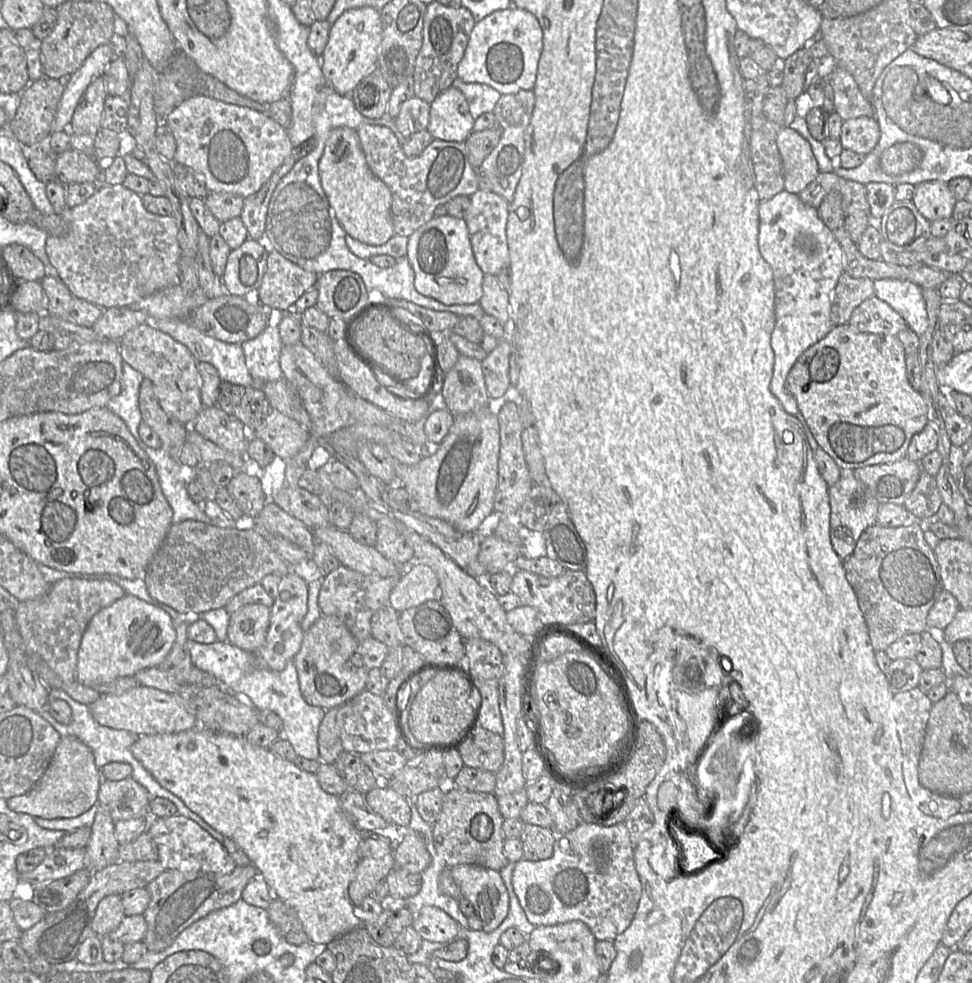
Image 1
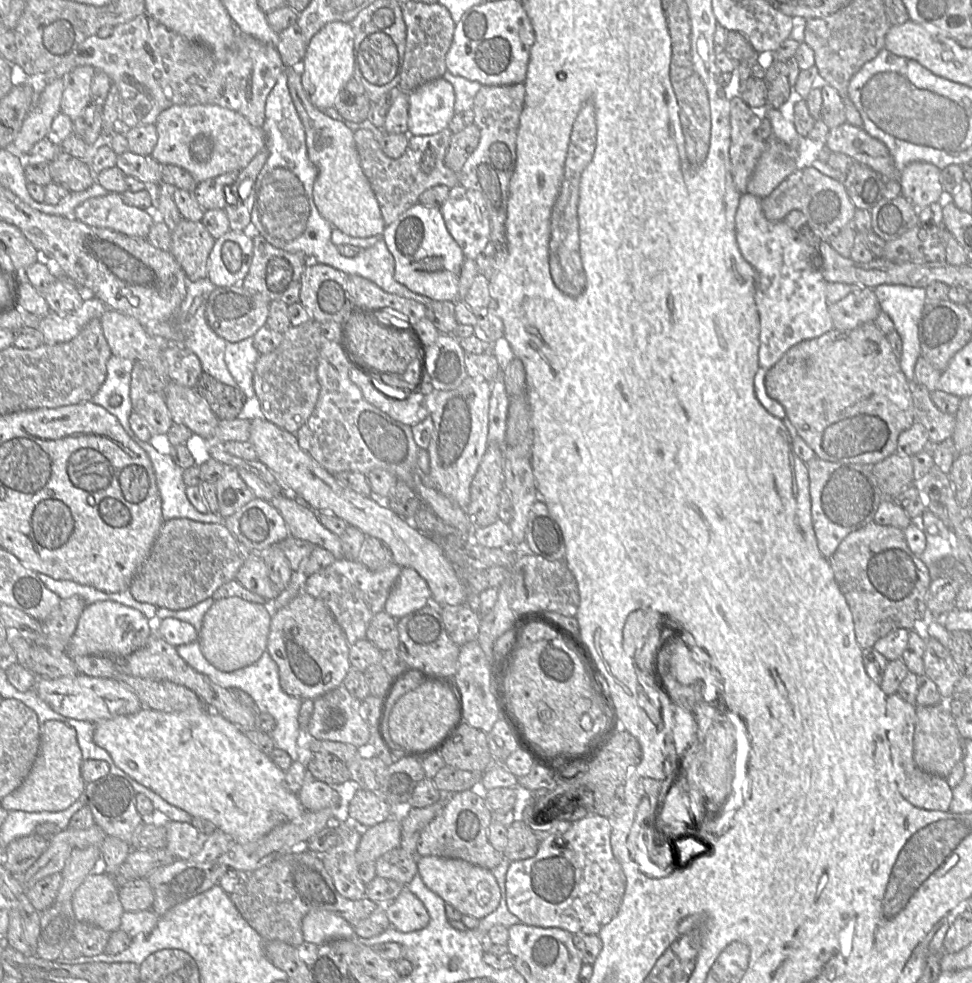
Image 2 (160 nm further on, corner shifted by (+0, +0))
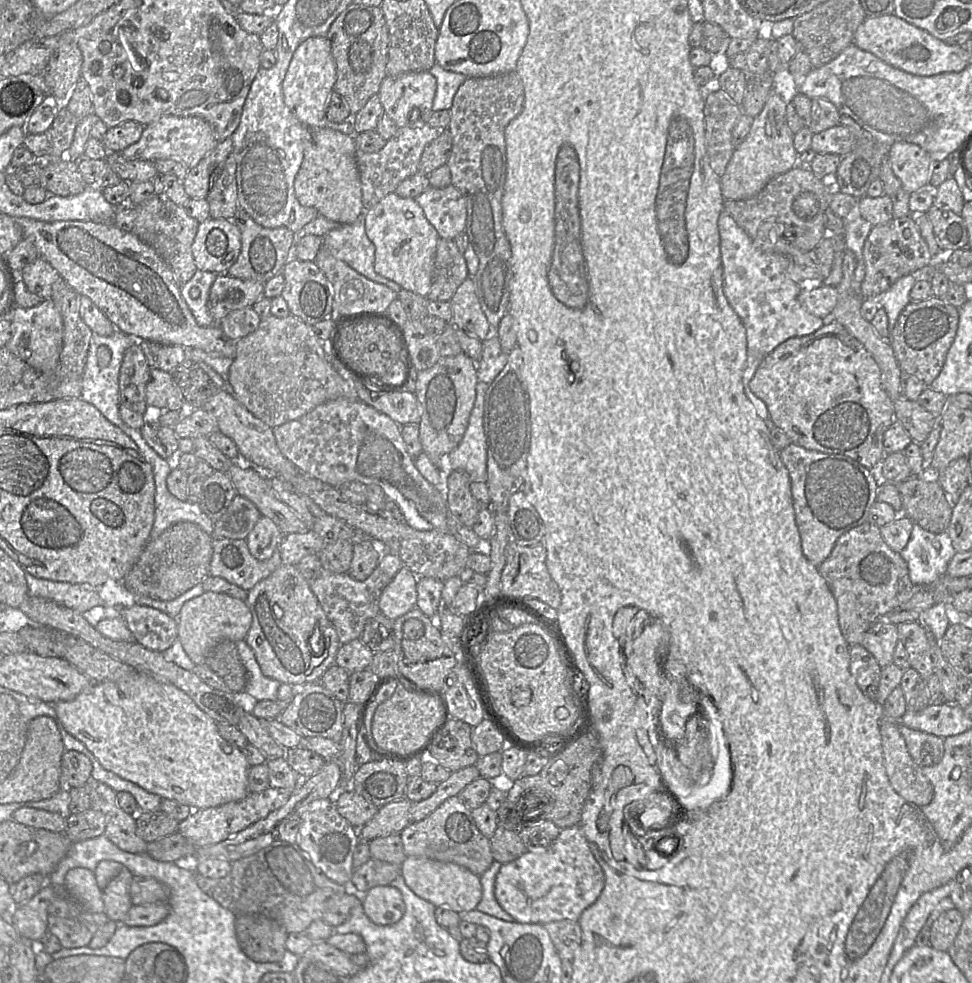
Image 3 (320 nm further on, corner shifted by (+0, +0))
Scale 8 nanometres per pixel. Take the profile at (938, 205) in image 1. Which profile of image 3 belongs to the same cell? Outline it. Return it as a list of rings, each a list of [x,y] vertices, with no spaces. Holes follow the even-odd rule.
[[[905,141],[895,142],[889,148],[889,160],[894,174],[909,194],[927,188],[931,157],[922,147]]]

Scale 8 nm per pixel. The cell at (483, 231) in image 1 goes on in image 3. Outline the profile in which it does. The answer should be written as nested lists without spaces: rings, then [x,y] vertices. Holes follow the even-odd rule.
[[[454,185],[430,187],[415,200],[440,237],[453,240],[458,234],[465,232],[466,200]]]

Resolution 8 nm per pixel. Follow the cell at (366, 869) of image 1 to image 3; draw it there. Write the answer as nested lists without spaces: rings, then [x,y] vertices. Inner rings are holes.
[[[403,797],[379,807],[377,813],[361,828],[356,828],[360,839],[371,841],[375,838],[400,834],[410,824],[413,802]]]

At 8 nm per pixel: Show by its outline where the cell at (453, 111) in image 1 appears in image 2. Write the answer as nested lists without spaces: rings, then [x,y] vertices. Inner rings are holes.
[[[442,77],[409,92],[409,135],[433,135],[448,128],[456,114],[452,84]]]

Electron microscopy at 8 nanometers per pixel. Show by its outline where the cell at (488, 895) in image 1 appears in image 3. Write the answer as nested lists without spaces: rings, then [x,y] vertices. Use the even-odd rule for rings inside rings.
[[[409,856],[400,865],[400,875],[417,896],[436,907],[444,906],[457,913],[476,909],[482,897],[480,876],[454,863]]]

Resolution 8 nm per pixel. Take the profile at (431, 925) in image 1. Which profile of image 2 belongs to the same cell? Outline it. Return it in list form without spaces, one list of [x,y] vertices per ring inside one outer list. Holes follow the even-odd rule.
[[[405,887],[393,901],[384,905],[391,926],[401,932],[421,930],[430,921],[424,904]]]

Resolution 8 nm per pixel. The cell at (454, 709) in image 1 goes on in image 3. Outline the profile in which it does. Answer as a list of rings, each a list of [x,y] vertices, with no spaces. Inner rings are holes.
[[[401,684],[394,694],[376,709],[366,739],[373,752],[406,754],[420,748],[430,733],[444,720],[445,710],[439,698],[421,695],[405,689]]]

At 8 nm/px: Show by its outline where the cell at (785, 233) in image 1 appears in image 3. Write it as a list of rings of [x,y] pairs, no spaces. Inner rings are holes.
[[[722,210],[718,217],[720,253],[723,268],[724,294],[741,319],[747,336],[747,361],[742,376],[744,392],[764,419],[765,402],[749,387],[763,359],[777,346],[793,337],[814,333],[824,325],[824,320],[807,312],[798,301],[801,287],[788,273],[788,259],[777,253],[769,253],[755,247],[752,238],[735,220]]]

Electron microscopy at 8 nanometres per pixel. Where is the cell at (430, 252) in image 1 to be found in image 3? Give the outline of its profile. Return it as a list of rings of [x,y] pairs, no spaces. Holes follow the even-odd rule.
[[[390,193],[374,208],[364,211],[365,231],[375,246],[374,270],[394,281],[403,289],[427,297],[432,275],[437,243],[437,230],[427,220],[423,209],[413,198]]]

